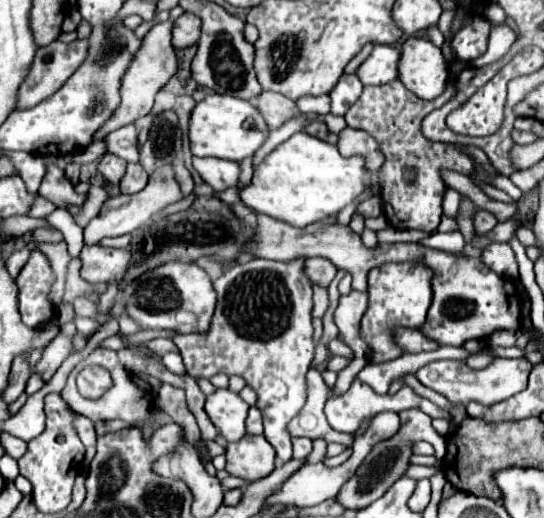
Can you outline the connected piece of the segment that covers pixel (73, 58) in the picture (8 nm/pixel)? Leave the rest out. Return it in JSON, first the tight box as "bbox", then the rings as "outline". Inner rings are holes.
{"bbox":[16,39,88,109],"outline":[[[76,39],[72,43],[54,41],[52,45],[40,47],[36,51],[36,57],[34,57],[34,63],[32,63],[28,77],[20,85],[16,109],[28,109],[32,105],[38,105],[46,97],[50,97],[52,93],[56,93],[64,85],[64,81],[68,81],[68,77],[84,63],[84,57],[88,57],[88,39]]]}

